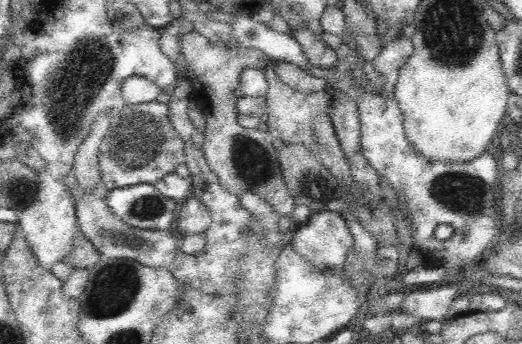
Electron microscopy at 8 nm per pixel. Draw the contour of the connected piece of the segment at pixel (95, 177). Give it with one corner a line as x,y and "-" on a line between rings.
100,116
94,122
89,136
85,137
75,157
72,172
77,184
85,193
93,193
101,185
102,177
98,167
99,147
110,127
111,116

